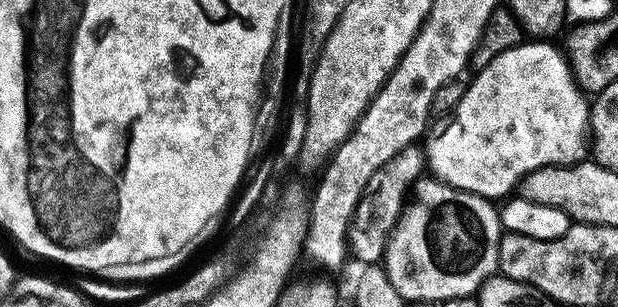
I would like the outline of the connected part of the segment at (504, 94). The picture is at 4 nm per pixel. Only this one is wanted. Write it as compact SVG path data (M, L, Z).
M523 42L517 44L512 50L504 50L504 54L500 54L496 58L492 58L492 62L488 62L488 66L477 69L473 73L474 81L466 84L466 93L464 98L460 98L460 102L454 108L452 115L445 121L446 124L442 128L439 136L431 138L427 144L424 144L424 160L435 177L443 180L446 184L450 184L453 188L459 188L465 192L475 192L477 196L485 196L487 200L497 201L497 196L506 198L511 195L510 192L519 187L520 181L527 176L532 170L537 168L547 168L549 164L573 164L581 161L582 156L588 152L588 125L590 122L590 104L581 88L574 83L574 74L570 70L570 62L566 59L561 51L558 52L553 48L550 42Z

